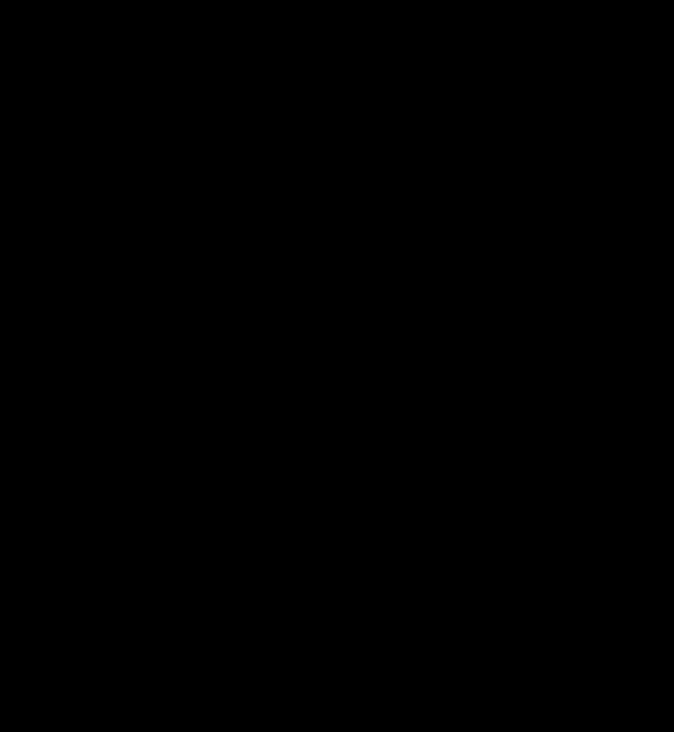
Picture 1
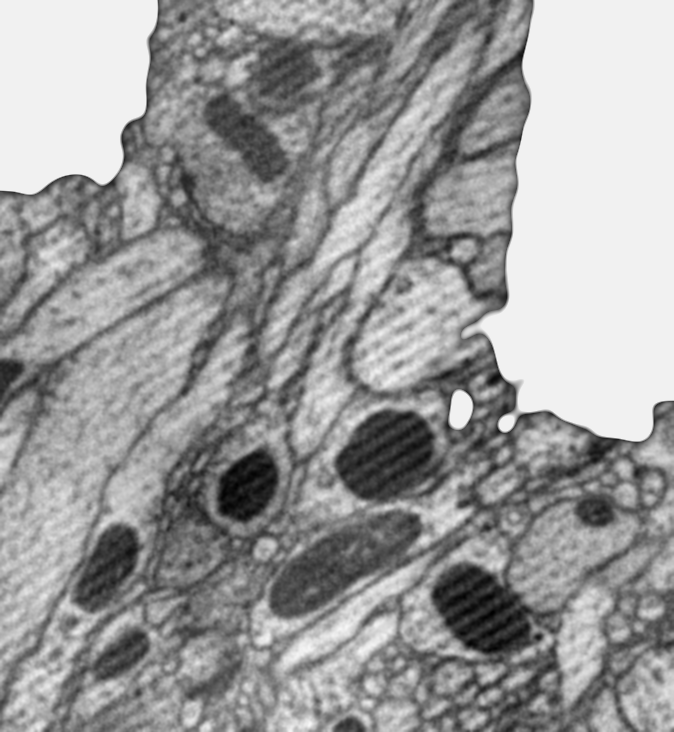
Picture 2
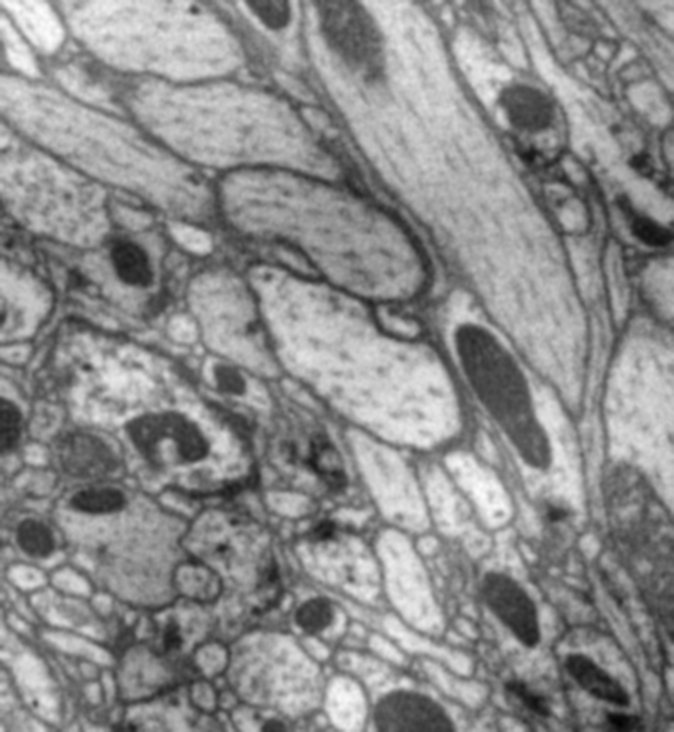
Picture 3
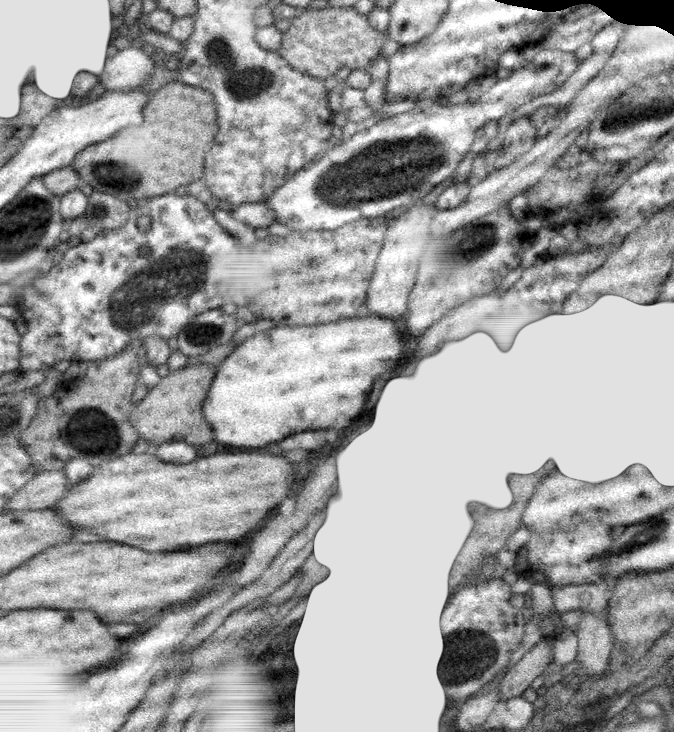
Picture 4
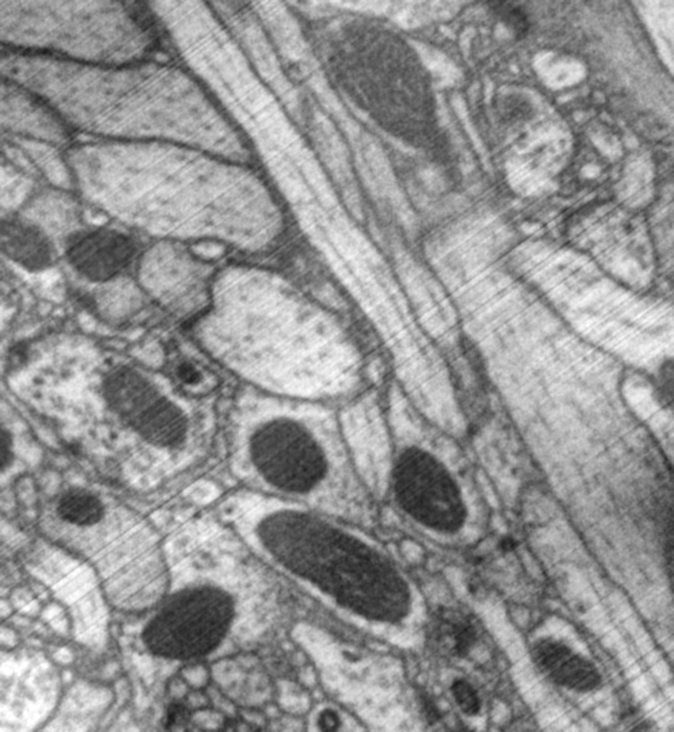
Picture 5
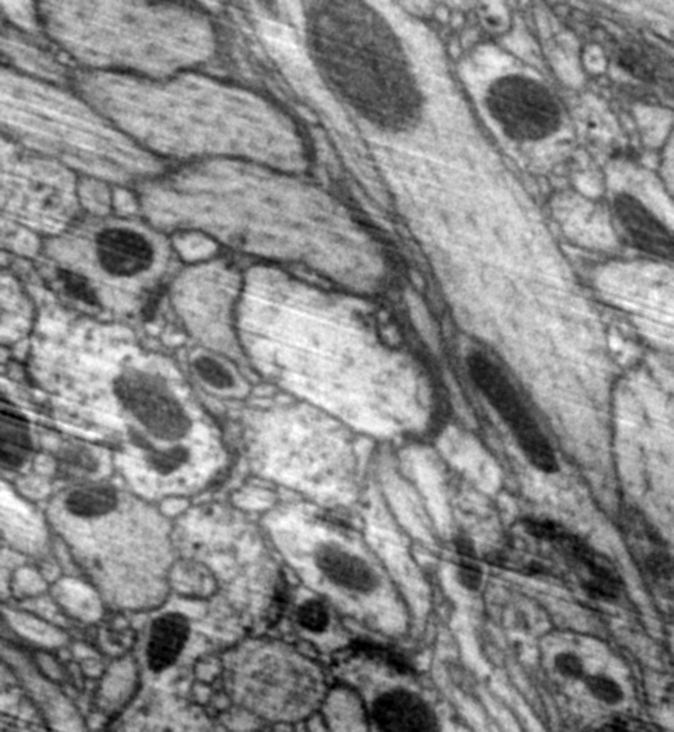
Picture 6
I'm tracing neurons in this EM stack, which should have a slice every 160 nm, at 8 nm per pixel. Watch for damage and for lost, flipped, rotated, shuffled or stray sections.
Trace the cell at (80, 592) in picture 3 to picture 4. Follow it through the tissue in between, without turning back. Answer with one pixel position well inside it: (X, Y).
(131, 68)

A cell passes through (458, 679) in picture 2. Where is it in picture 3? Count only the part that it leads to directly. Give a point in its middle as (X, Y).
(267, 668)

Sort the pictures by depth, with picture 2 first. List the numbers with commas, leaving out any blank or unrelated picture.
2, 5, 4, 6, 3

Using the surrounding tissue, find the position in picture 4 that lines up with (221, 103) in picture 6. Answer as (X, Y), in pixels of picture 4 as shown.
(168, 599)

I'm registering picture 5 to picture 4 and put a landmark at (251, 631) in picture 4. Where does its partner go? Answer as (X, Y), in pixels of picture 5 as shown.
(309, 89)

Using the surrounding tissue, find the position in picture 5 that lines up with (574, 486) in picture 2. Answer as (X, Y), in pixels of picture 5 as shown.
(99, 486)

